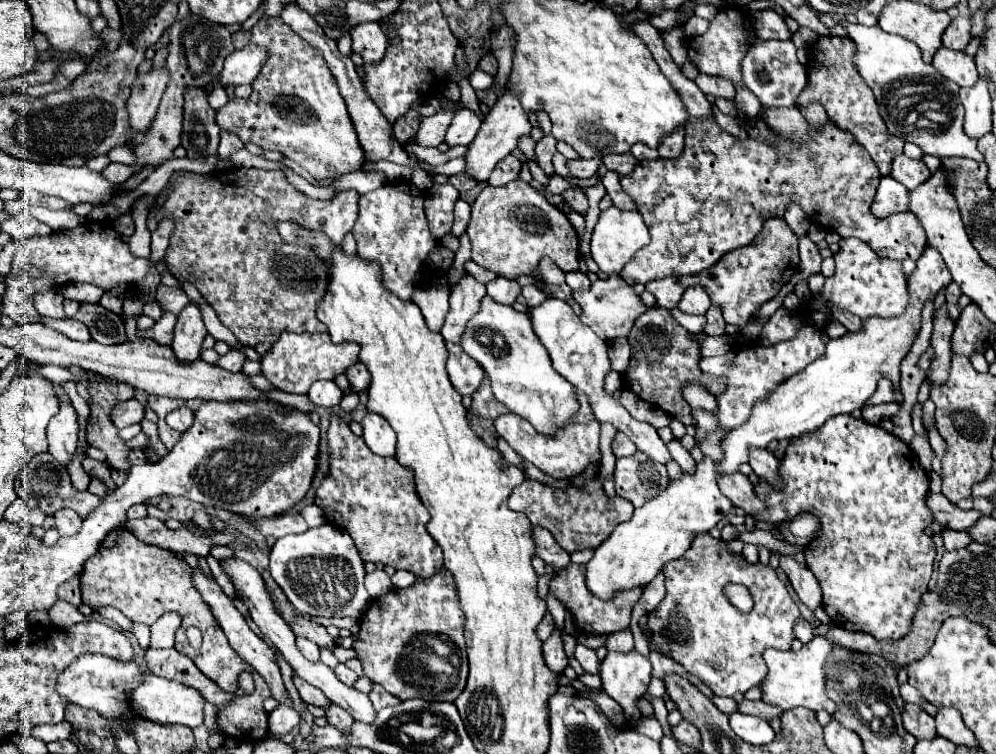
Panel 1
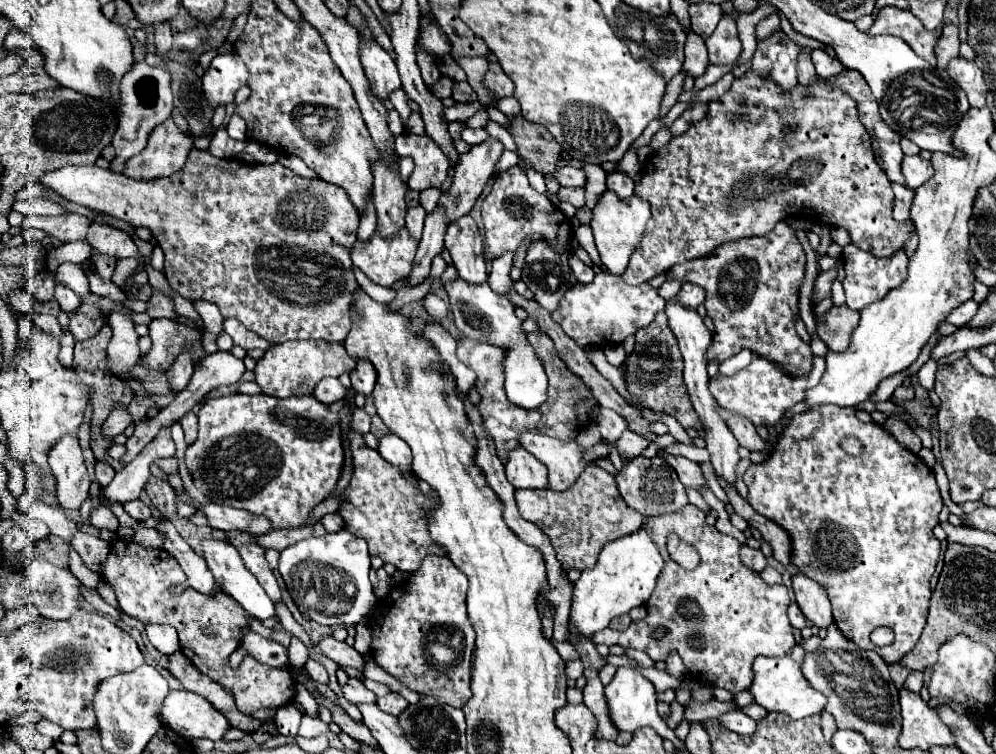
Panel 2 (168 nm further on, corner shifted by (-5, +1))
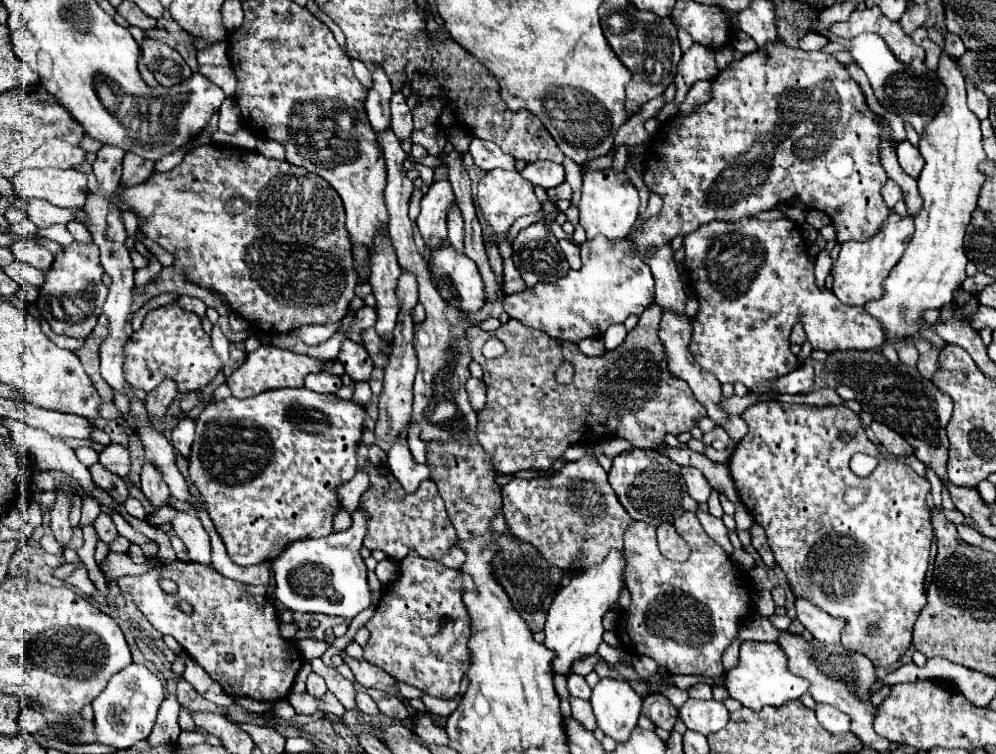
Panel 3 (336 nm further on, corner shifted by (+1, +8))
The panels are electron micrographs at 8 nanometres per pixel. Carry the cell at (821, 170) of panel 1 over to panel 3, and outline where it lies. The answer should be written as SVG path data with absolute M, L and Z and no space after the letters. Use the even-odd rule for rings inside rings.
M777 39L775 43L769 43L765 45L767 49L757 49L737 61L733 61L727 69L723 69L715 79L713 79L713 97L709 103L703 103L699 105L693 113L685 115L685 113L677 113L673 117L669 117L657 131L657 135L653 137L653 145L656 146L656 150L659 151L659 157L657 155L651 155L653 159L647 161L645 165L645 185L661 195L663 199L663 209L659 215L647 219L643 223L643 227L639 231L635 231L633 235L629 235L629 241L633 245L633 249L643 257L643 253L647 249L655 249L655 247L661 247L665 243L669 243L675 235L689 235L693 229L697 229L699 225L703 223L709 223L709 221L735 221L735 219L743 219L743 217L753 217L761 211L769 211L773 209L777 203L781 201L787 201L787 199L793 199L793 197L799 197L801 203L807 207L807 209L819 209L823 213L827 213L833 221L833 225L837 227L837 241L839 243L845 243L845 241L867 241L869 237L873 237L877 233L877 229L881 227L881 223L887 219L887 213L889 213L889 207L881 201L881 187L885 185L885 181L889 179L883 165L881 165L881 159L879 159L879 143L883 139L889 139L891 145L895 147L895 137L889 129L889 121L885 117L879 117L875 115L867 103L865 103L865 95L859 87L859 83L855 79L851 79L851 75L847 73L845 65L839 63L833 55L825 53L825 51L801 51L801 49L793 49L789 45L785 45L781 39Z

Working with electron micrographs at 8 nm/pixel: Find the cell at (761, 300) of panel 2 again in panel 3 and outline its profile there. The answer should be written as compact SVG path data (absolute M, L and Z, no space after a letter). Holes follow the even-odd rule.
M741 219L741 221L711 221L689 233L683 241L685 271L691 293L699 301L699 311L693 321L693 341L689 351L703 369L711 371L721 383L743 383L751 393L777 395L769 387L771 381L799 367L797 355L789 349L789 333L795 323L803 323L807 340L813 349L877 349L885 343L881 321L871 317L863 307L843 305L833 291L819 289L813 275L813 261L807 255L807 243L801 229L793 221L775 219Z

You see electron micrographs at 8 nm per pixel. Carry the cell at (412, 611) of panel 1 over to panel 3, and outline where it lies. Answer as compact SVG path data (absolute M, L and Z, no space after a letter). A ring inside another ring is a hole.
M409 551L399 563L399 577L385 589L375 615L365 625L369 629L365 661L423 693L439 699L453 699L459 693L461 677L471 665L467 647L471 617L463 603L463 593L473 589L471 577L463 571L425 561Z

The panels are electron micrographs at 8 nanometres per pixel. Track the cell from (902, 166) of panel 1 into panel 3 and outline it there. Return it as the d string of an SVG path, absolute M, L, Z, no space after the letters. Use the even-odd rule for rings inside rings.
M901 141L897 145L897 159L907 175L911 175L913 179L919 177L919 173L923 169L923 157L917 147L913 147L909 141Z

